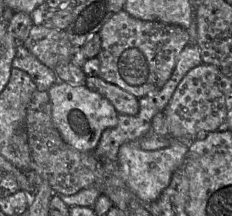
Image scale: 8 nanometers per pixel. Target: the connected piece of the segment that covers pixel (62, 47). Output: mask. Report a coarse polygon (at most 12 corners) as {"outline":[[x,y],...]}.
{"outline":[[34,24],[20,44],[51,69],[70,62],[64,30]]}

